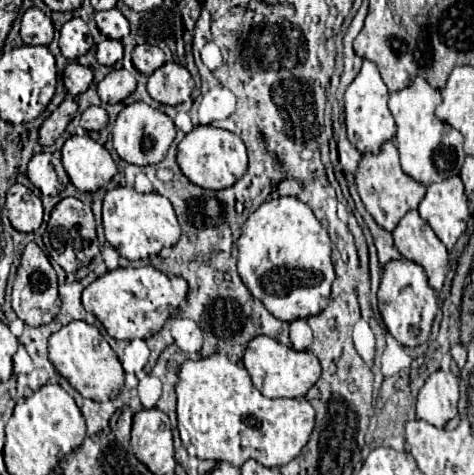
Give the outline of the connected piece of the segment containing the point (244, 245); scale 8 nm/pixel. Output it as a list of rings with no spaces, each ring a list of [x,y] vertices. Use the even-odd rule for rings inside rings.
[[[276,198],[264,202],[242,226],[238,238],[238,274],[250,294],[258,298],[266,310],[278,320],[292,322],[298,318],[308,318],[320,314],[330,300],[330,286],[334,282],[334,264],[332,264],[332,242],[326,228],[316,220],[312,210],[298,198]]]

